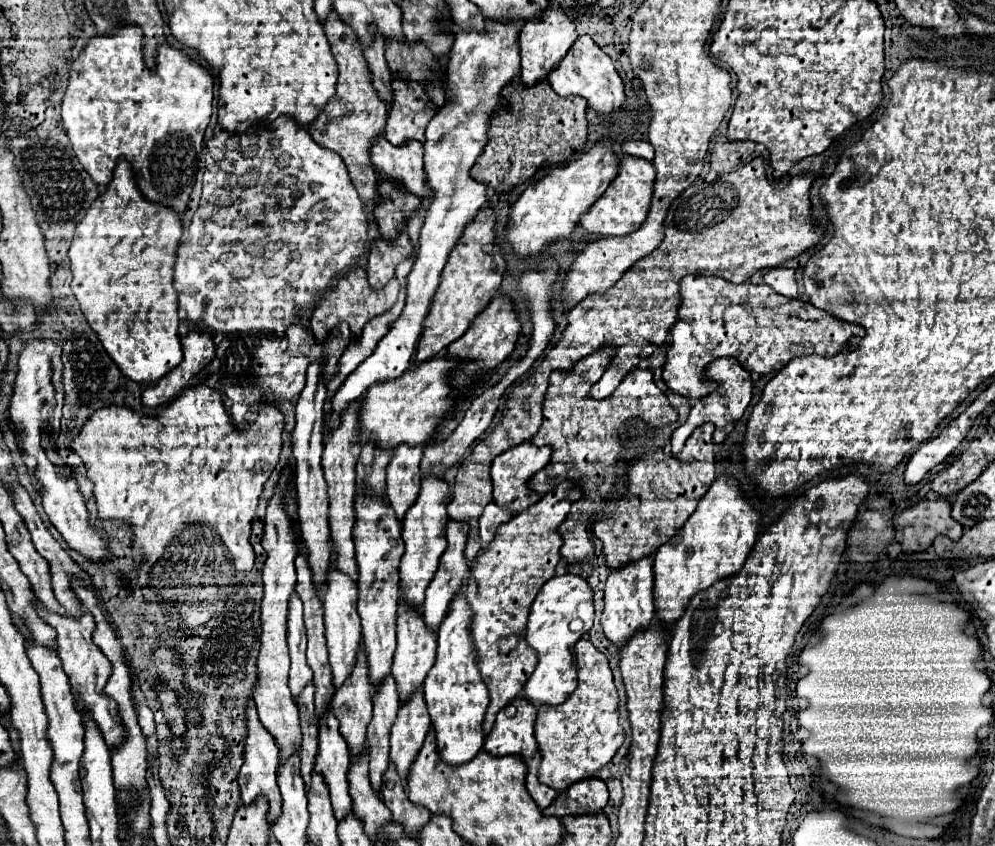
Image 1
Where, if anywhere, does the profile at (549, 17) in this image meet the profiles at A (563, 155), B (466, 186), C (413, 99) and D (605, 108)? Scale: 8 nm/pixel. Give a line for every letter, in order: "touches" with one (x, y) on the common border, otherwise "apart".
A: touches (533, 84)
B: touches (518, 50)
C: apart
D: touches (562, 59)

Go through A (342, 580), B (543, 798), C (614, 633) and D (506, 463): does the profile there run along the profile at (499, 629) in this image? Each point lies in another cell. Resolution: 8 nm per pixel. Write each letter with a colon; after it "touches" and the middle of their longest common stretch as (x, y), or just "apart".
A: apart
B: touches (498, 712)
C: apart
D: touches (525, 508)

